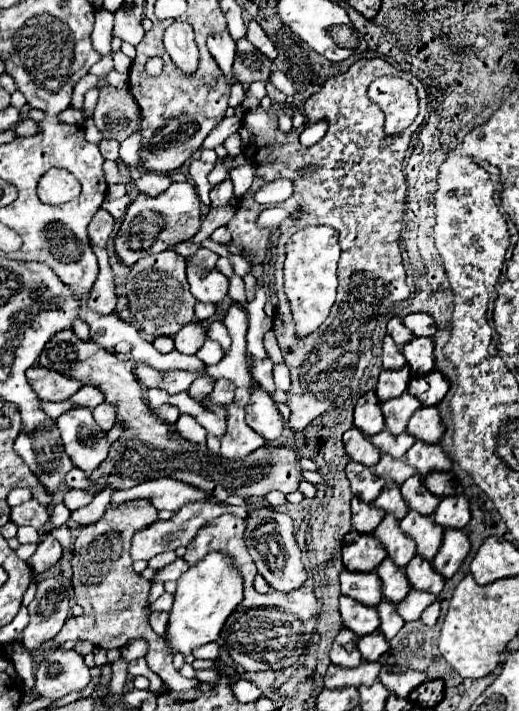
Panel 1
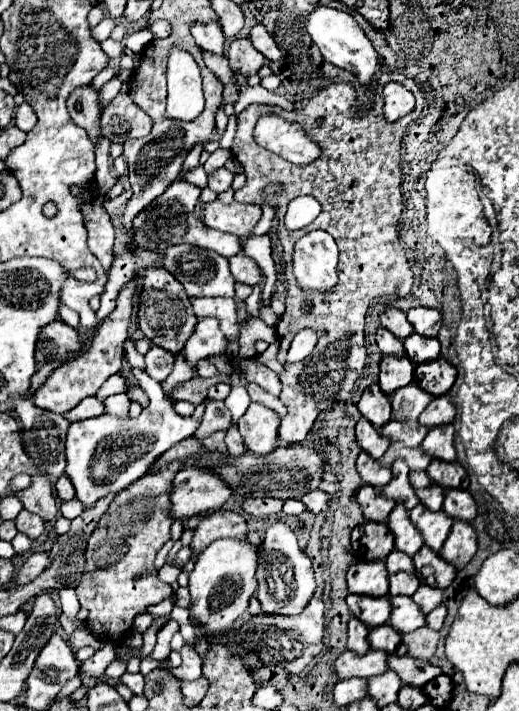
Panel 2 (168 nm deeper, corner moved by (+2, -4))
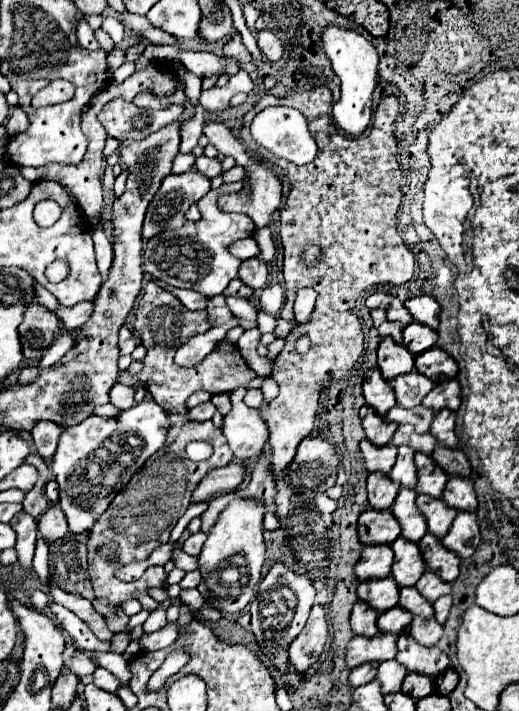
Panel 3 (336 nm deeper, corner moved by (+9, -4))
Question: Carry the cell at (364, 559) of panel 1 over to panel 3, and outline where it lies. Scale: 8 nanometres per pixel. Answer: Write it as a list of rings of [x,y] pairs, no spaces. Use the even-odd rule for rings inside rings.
[[[364,510],[358,518],[358,538],[366,544],[392,544],[400,536],[400,526],[390,510]]]

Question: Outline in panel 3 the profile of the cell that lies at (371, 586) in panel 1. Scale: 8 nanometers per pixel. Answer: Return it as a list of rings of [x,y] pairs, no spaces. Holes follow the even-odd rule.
[[[364,546],[362,556],[354,566],[354,574],[360,582],[366,582],[368,578],[388,578],[392,558],[390,546]]]

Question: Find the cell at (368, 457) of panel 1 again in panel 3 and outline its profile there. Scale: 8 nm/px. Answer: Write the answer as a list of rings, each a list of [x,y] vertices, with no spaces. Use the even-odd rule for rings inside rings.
[[[368,406],[360,408],[360,420],[362,420],[362,428],[364,428],[366,438],[370,442],[374,442],[376,446],[386,446],[398,428],[398,424],[386,422],[382,416],[376,416],[376,412]]]

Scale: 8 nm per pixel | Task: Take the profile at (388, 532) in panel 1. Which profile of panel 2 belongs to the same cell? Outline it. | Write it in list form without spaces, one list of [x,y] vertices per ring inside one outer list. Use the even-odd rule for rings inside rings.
[[[397,504],[393,508],[393,512],[389,514],[387,518],[387,524],[389,524],[389,530],[393,532],[395,536],[395,548],[413,556],[419,552],[419,548],[425,544],[423,542],[423,536],[421,532],[415,528],[415,524],[411,522],[409,518],[409,512],[403,504]]]

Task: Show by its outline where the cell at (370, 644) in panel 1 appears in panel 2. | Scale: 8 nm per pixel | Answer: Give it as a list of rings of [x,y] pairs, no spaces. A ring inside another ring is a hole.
[[[381,624],[371,630],[369,644],[373,650],[387,650],[391,654],[401,644],[401,632],[397,632],[391,624]]]

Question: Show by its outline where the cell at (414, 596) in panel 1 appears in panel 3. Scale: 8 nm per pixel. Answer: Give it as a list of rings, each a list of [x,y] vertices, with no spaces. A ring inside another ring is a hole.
[[[424,572],[422,574],[422,578],[416,582],[416,590],[420,590],[420,594],[424,596],[424,598],[428,598],[428,602],[434,602],[436,598],[440,598],[440,596],[444,596],[444,594],[450,594],[450,584],[448,582],[444,582],[444,580],[440,580],[436,574],[432,574],[432,572]]]

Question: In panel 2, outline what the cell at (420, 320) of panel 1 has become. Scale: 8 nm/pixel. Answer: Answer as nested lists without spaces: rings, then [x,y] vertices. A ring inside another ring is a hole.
[[[413,308],[407,312],[409,322],[413,324],[415,332],[421,336],[431,336],[435,338],[441,328],[441,312],[435,308]]]

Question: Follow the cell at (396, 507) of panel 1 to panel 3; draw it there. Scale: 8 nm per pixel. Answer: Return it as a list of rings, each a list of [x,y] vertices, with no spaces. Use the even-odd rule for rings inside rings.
[[[400,446],[398,448],[398,458],[396,464],[392,468],[392,472],[388,474],[390,480],[398,482],[402,488],[414,488],[416,486],[416,466],[414,466],[414,452],[408,446]]]

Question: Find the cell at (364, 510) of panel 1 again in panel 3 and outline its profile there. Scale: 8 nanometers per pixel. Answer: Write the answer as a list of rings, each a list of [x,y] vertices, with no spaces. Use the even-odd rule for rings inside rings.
[[[370,474],[368,476],[368,502],[374,510],[388,510],[400,490],[396,482],[388,482],[386,474]]]

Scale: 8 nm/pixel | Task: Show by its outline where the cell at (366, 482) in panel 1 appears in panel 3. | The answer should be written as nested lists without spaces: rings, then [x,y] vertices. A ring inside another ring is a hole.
[[[368,440],[360,442],[360,452],[364,456],[364,464],[368,472],[382,472],[388,474],[396,462],[396,446],[374,446]]]

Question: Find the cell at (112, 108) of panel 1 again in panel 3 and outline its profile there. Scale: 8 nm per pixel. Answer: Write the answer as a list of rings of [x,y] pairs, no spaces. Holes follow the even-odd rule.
[[[112,100],[98,114],[108,136],[116,140],[144,140],[152,132],[168,126],[178,120],[184,112],[184,106],[172,104],[164,110],[144,110],[132,102]]]

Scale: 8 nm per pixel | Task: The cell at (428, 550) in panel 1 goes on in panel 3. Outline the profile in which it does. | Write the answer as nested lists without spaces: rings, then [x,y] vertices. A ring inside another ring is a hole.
[[[424,494],[416,498],[416,506],[422,512],[422,516],[426,518],[428,532],[434,534],[438,540],[442,540],[444,534],[448,532],[448,528],[452,526],[452,520],[458,512],[454,508],[446,506],[442,500],[432,498],[432,496],[424,496]]]

